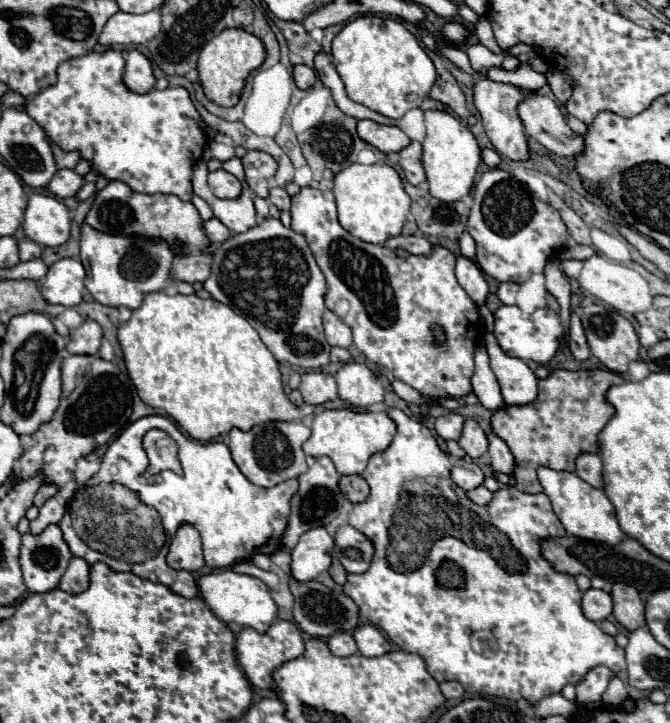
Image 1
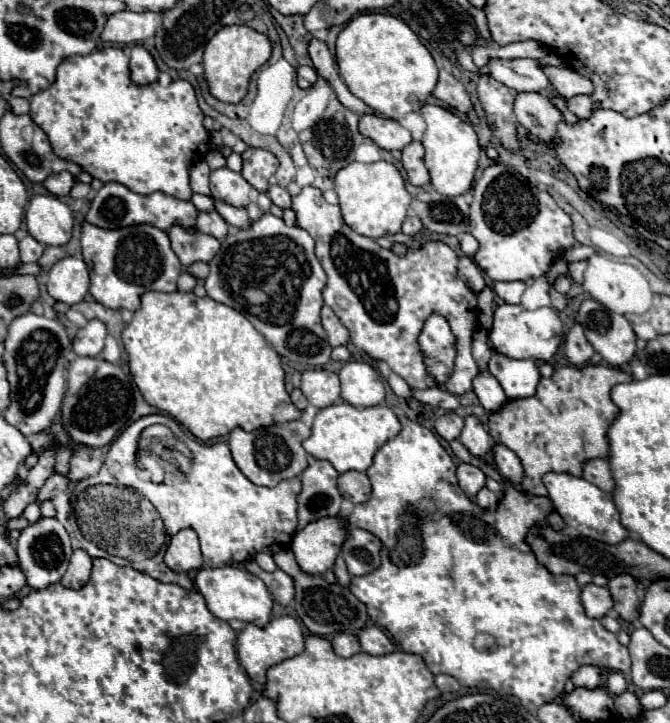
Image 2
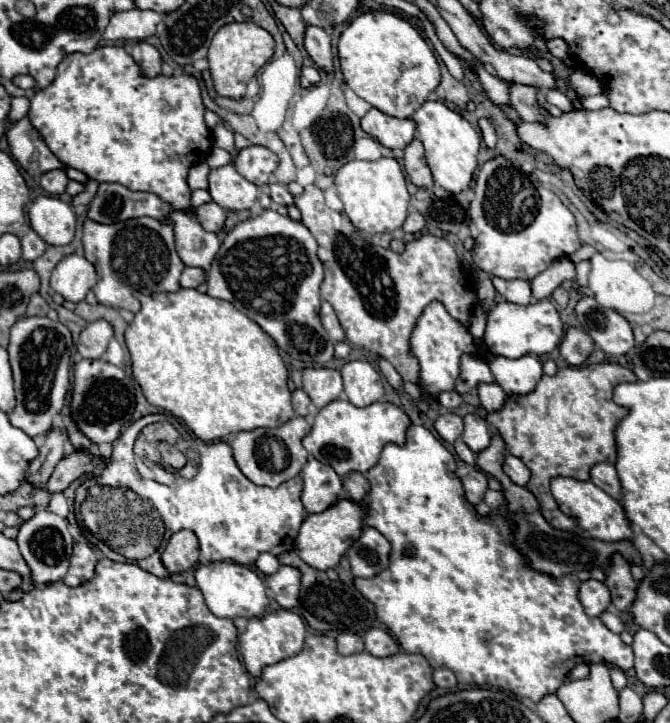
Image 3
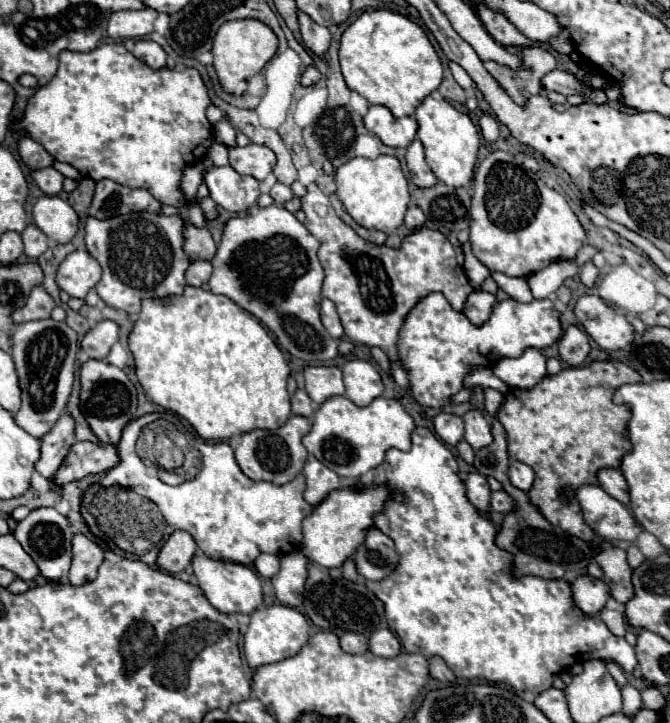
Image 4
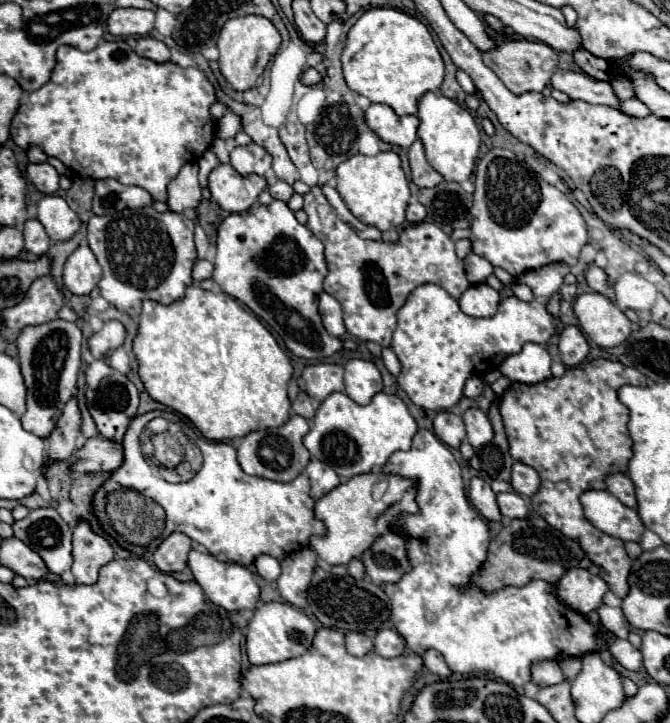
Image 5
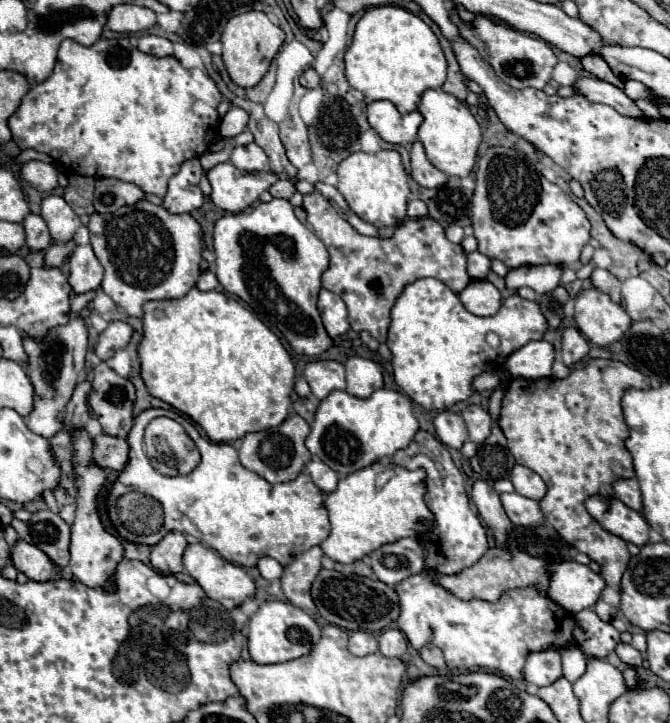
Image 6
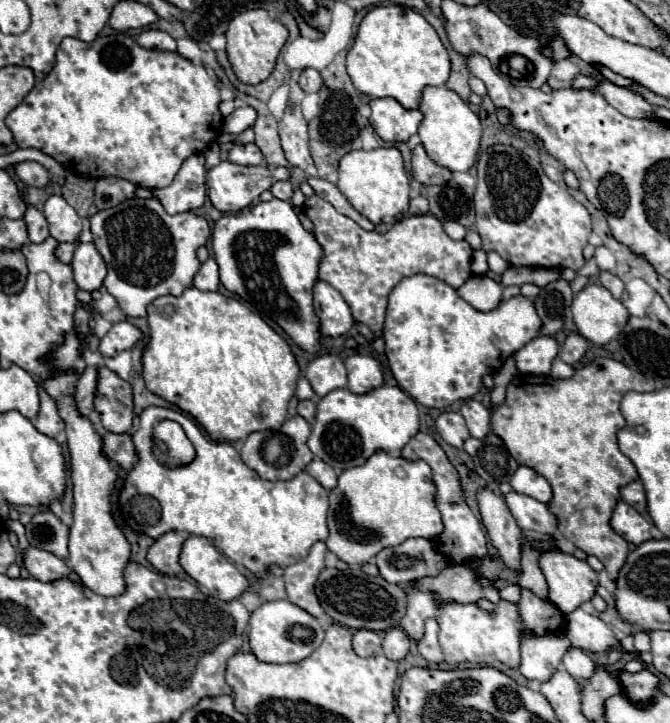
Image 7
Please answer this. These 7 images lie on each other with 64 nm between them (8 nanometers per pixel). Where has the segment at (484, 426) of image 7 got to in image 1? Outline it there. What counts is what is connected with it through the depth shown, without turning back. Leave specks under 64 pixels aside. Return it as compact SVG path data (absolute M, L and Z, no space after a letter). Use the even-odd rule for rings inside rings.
M466 418L464 430L458 442L470 458L480 458L484 452L488 452L488 436L474 418Z

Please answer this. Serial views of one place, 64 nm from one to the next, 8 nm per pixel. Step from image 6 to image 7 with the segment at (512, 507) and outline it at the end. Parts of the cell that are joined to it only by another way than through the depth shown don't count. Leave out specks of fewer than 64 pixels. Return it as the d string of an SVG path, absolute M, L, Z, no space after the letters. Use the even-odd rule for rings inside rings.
M510 492L506 496L506 504L520 528L530 528L546 536L554 536L558 532L556 514L546 504L516 492Z

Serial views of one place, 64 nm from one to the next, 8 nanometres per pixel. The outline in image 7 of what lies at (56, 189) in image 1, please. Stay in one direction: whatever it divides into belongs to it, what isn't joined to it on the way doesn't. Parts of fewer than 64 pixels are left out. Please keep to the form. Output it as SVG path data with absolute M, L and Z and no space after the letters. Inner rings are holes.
M18 162L14 164L14 172L16 176L28 184L28 186L36 186L36 188L42 188L48 184L48 170L44 166L40 166L38 162Z

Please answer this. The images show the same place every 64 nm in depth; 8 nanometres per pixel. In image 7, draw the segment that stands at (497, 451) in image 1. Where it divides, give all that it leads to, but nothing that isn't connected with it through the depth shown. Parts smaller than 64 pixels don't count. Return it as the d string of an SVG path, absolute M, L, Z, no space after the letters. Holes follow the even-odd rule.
M520 466L512 480L510 486L518 492L518 494L526 494L538 502L552 502L552 486L548 484L548 480L544 480L544 476L540 476L538 472L534 472L528 466Z

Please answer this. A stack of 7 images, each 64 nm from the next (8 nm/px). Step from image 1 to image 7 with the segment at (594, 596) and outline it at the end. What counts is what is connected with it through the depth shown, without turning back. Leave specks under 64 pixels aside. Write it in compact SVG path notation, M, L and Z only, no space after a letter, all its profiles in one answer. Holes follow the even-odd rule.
M544 552L544 556L540 556L540 570L548 580L548 598L564 614L590 600L596 592L596 572L588 566L588 562L578 560L568 552Z

